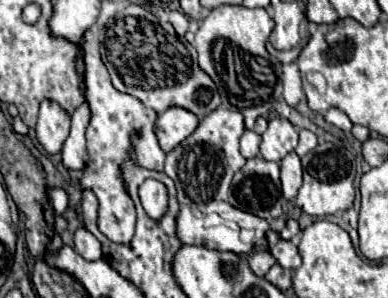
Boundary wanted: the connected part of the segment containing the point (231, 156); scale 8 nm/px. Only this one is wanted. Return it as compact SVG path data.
M217 108L205 118L201 118L201 124L197 130L181 142L175 150L167 154L165 160L165 172L173 178L177 186L177 198L179 198L179 216L177 216L177 236L183 244L195 244L195 246L207 246L219 250L219 242L207 240L203 220L209 212L217 212L219 216L227 220L235 220L241 228L253 228L257 238L263 238L269 224L267 220L261 220L259 216L253 216L249 212L241 212L233 208L227 200L229 184L233 172L241 170L245 164L245 158L239 152L239 138L243 136L243 116L241 112L231 112Z

